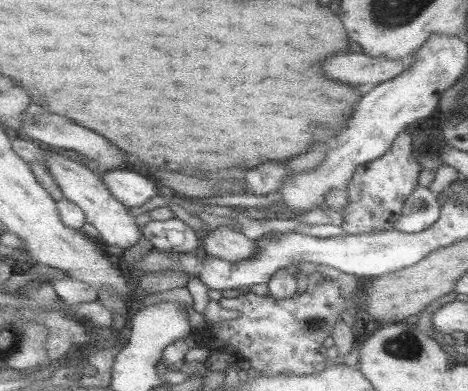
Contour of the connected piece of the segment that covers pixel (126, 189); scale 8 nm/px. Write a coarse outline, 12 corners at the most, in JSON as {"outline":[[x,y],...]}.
{"outline":[[133,170],[102,172],[113,196],[127,207],[143,206],[164,192]]}

